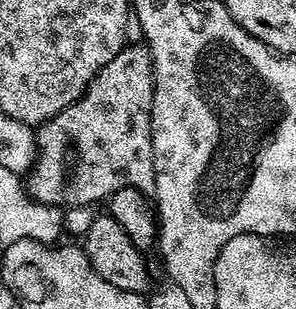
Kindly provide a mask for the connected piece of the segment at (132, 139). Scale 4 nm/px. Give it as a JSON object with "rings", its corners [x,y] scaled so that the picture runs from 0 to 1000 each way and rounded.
{"rings":[[[426,142],[419,155],[307,259],[267,324],[213,362],[122,411],[125,518],[91,566],[101,641],[152,667],[287,667],[314,641],[314,615],[378,621],[402,608],[456,608],[524,631],[524,531],[510,479],[510,324],[517,320],[517,197],[486,146]]]}

